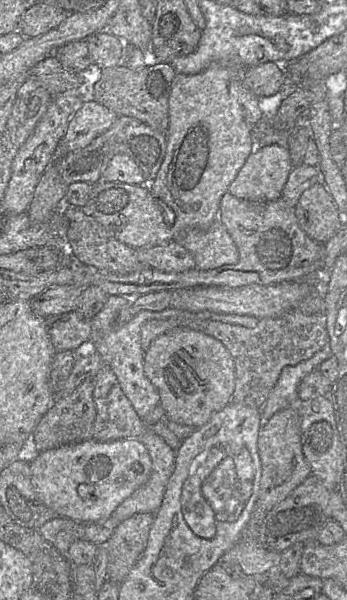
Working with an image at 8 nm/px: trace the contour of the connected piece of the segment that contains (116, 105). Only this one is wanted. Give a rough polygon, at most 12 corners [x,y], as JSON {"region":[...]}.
{"region":[[170,62],[96,69],[93,98],[166,133]]}

